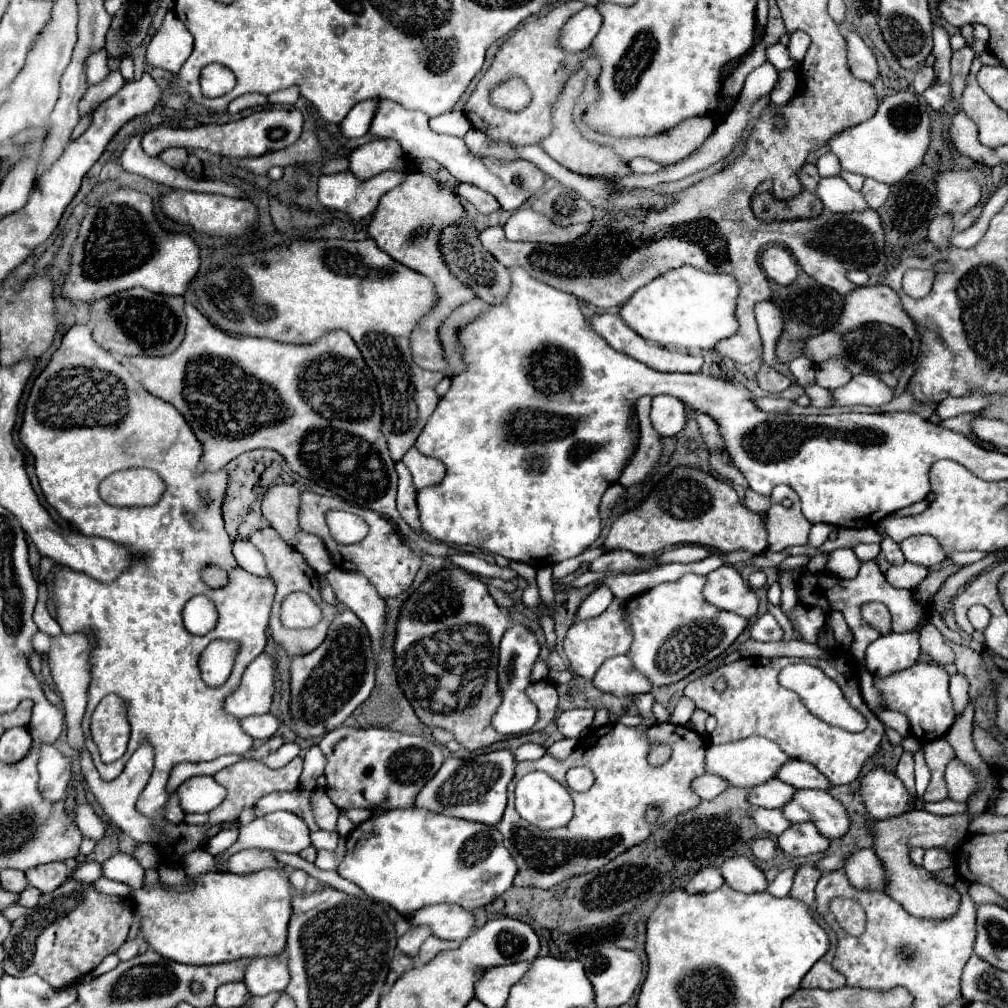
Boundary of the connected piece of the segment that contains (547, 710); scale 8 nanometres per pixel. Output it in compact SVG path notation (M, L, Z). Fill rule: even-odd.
M541 680L527 688L527 696L539 708L539 730L543 730L555 718L557 712L557 686L549 680Z

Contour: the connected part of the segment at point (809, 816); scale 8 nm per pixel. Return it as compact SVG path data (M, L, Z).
M799 790L795 800L781 808L789 822L813 822L819 832L827 838L839 838L849 828L849 818L845 808L825 790Z

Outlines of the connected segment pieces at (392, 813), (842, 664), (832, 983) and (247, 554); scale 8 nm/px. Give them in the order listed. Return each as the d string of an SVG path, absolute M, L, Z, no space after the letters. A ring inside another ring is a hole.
M409 808L387 810L355 826L355 830L347 836L347 854L337 872L357 884L369 898L391 904L401 916L409 916L423 906L441 902L459 904L465 910L485 906L513 884L517 864L503 844L503 834L495 826L425 812L423 808Z
M843 650L843 654L833 652L827 658L811 660L811 664L819 666L831 680L835 680L841 686L847 702L855 706L855 710L867 718L867 728L859 734L835 730L833 726L817 720L815 715L803 706L795 692L779 684L777 680L779 672L785 666L797 664L797 662L803 662L803 658L757 658L757 656L739 658L727 666L717 668L709 676L689 682L685 686L685 696L689 696L697 704L697 708L717 718L717 728L711 734L713 744L735 742L735 740L741 740L753 734L765 736L777 742L783 748L783 752L787 752L791 758L813 764L819 772L823 772L823 776L831 778L833 784L851 784L861 772L865 760L875 754L883 738L883 724L875 718L875 714L867 708L867 704L861 698L859 678L857 674L853 674L855 658L849 654L849 650ZM719 676L723 676L727 682L727 688L723 692L713 690L713 684Z
M823 923L823 925L829 935L829 950L827 950L827 954L805 974L805 978L803 978L803 982L801 982L801 988L837 990L837 988L843 988L843 986L845 986L845 978L843 978L837 970L833 970L833 966L831 966L831 960L833 960L833 954L835 954L837 947L836 934L827 923Z
M235 542L235 554L233 556L243 570L257 574L257 576L267 576L263 554L251 542Z

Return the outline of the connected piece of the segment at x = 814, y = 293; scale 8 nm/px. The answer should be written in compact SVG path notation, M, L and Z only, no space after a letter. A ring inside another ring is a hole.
M799 272L797 280L789 286L779 286L779 284L771 282L771 290L773 290L771 302L775 302L783 312L783 334L777 342L777 358L779 358L779 362L789 364L793 358L803 354L801 352L803 340L807 336L821 334L837 322L841 308L843 308L843 296L839 292L829 290L829 288L821 286L819 282L811 280L805 272Z

